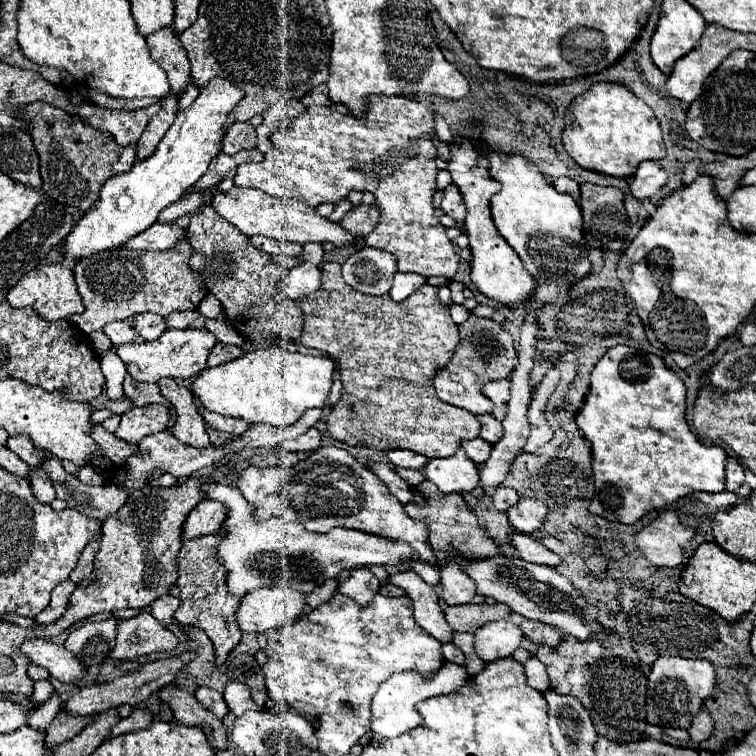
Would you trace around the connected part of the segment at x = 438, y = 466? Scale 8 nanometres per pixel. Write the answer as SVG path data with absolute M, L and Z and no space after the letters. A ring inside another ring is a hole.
M459 448L449 458L429 458L421 470L443 494L471 492L479 486L477 464Z

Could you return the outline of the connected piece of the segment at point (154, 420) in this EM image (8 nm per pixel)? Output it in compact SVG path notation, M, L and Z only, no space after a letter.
M149 404L143 408L131 408L121 416L121 424L115 432L125 442L137 444L141 438L167 428L171 410L163 404Z

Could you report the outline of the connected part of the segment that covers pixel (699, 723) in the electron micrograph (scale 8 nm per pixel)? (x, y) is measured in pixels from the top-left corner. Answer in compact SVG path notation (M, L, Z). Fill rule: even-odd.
M703 708L693 718L691 728L689 728L689 736L691 736L693 742L701 742L701 740L707 740L711 736L711 732L713 732L713 720L711 720L709 712Z

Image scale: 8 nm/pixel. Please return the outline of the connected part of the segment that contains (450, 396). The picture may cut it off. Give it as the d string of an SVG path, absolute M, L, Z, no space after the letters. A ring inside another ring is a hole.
M469 314L469 318L459 326L459 332L461 342L455 354L451 356L449 364L435 374L433 386L437 390L437 396L443 402L465 408L475 416L492 412L494 404L481 394L481 388L491 380L503 380L511 376L513 364L517 364L513 336L503 324L495 322L493 318L479 318L475 314Z

